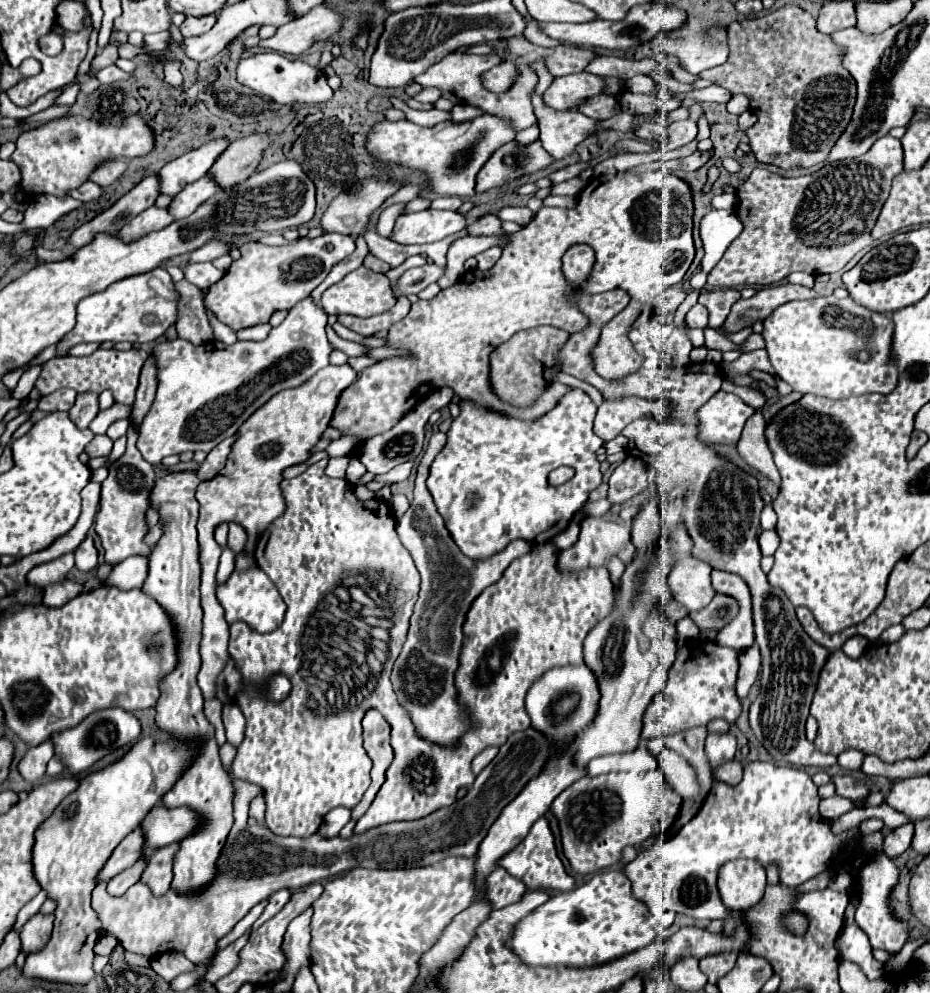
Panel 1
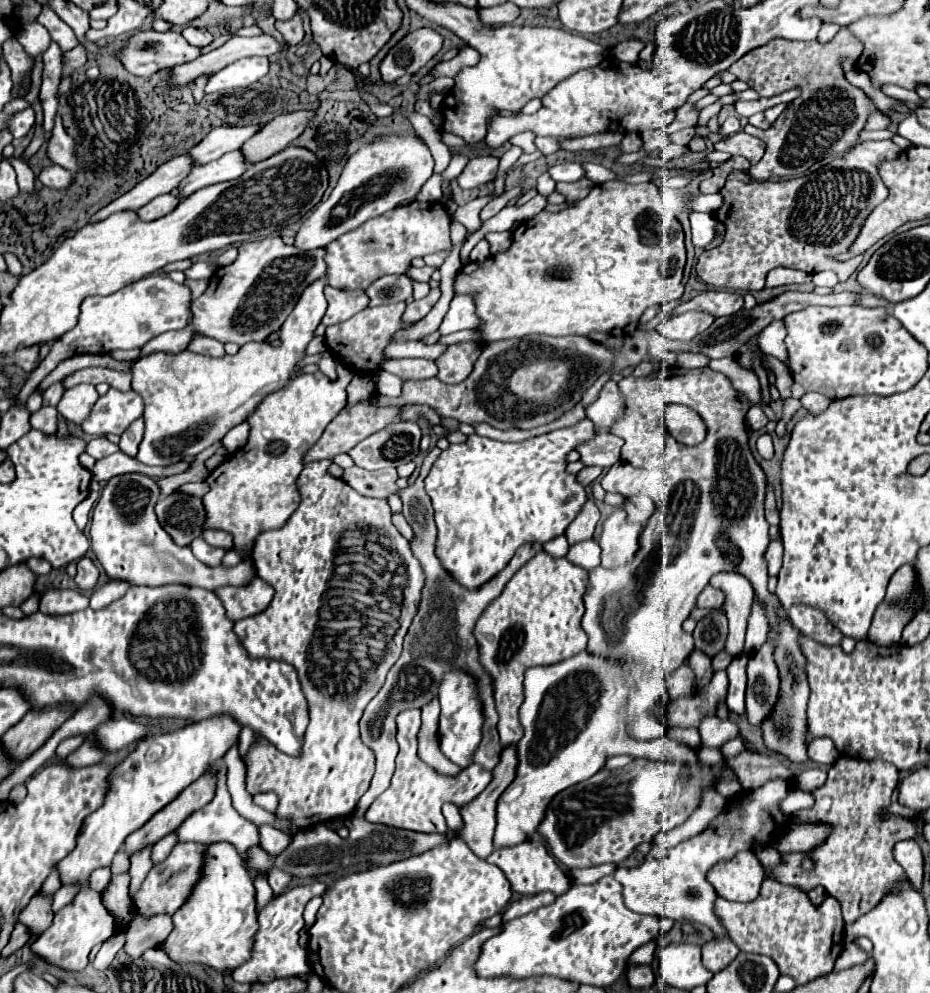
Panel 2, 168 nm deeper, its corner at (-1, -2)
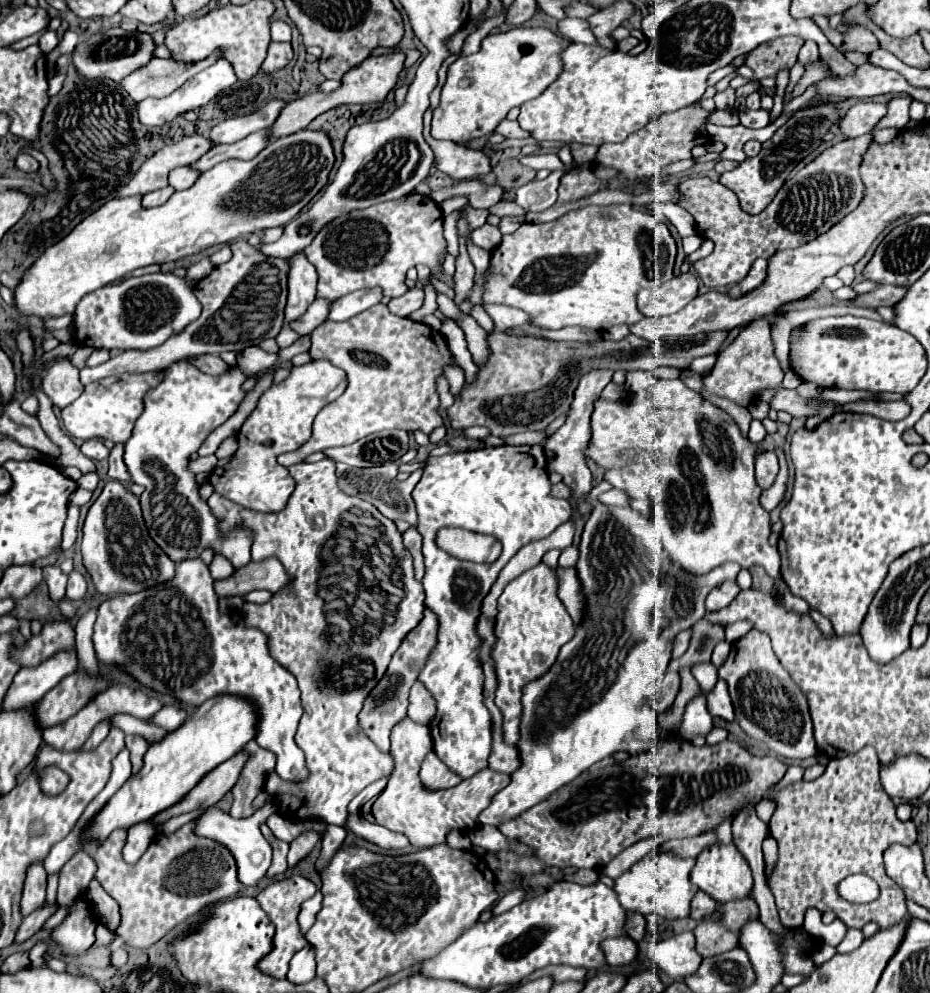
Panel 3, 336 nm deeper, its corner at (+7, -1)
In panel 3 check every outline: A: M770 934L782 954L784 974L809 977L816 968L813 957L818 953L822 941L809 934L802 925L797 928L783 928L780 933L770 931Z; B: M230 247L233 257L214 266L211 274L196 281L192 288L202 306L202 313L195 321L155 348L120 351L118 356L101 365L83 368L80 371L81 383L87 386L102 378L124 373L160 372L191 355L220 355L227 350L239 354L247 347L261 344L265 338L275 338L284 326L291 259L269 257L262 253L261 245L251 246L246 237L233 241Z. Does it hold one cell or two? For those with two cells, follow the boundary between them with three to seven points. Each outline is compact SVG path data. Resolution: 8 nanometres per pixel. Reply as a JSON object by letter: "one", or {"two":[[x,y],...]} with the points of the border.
{"A":"one","B":"one"}

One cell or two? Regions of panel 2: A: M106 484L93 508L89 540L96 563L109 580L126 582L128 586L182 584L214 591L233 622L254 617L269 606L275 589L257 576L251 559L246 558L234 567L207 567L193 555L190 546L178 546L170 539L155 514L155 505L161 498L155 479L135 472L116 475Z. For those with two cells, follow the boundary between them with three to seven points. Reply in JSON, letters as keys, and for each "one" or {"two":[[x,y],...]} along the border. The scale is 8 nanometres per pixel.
{"A":{"two":[[256,577],[246,585],[235,588],[230,585],[221,586],[214,591]]}}

